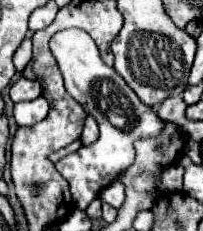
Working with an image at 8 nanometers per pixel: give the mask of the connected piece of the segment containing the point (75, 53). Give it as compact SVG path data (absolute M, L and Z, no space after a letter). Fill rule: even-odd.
M65 29L53 35L49 43L59 69L65 79L67 91L79 101L87 115L93 115L99 125L99 139L91 145L83 145L73 155L67 155L55 163L57 171L69 181L73 201L79 209L87 209L87 205L97 199L97 195L111 185L123 169L129 169L135 163L135 141L143 137L159 137L163 133L165 121L159 119L157 111L149 105L143 105L139 97L125 85L123 77L111 67L107 67L97 51L95 41L89 33L81 29ZM111 115L111 119L107 117Z

